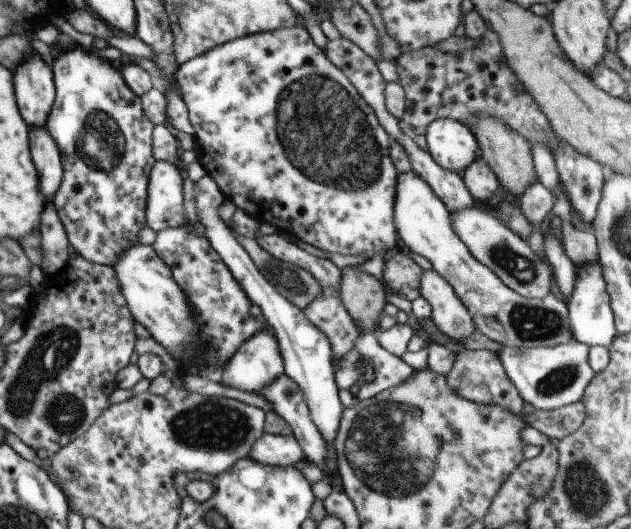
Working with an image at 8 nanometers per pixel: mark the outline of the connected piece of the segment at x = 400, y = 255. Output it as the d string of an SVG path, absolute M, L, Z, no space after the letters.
M399 249L386 258L383 272L385 286L389 286L395 293L419 289L423 270L415 260Z

